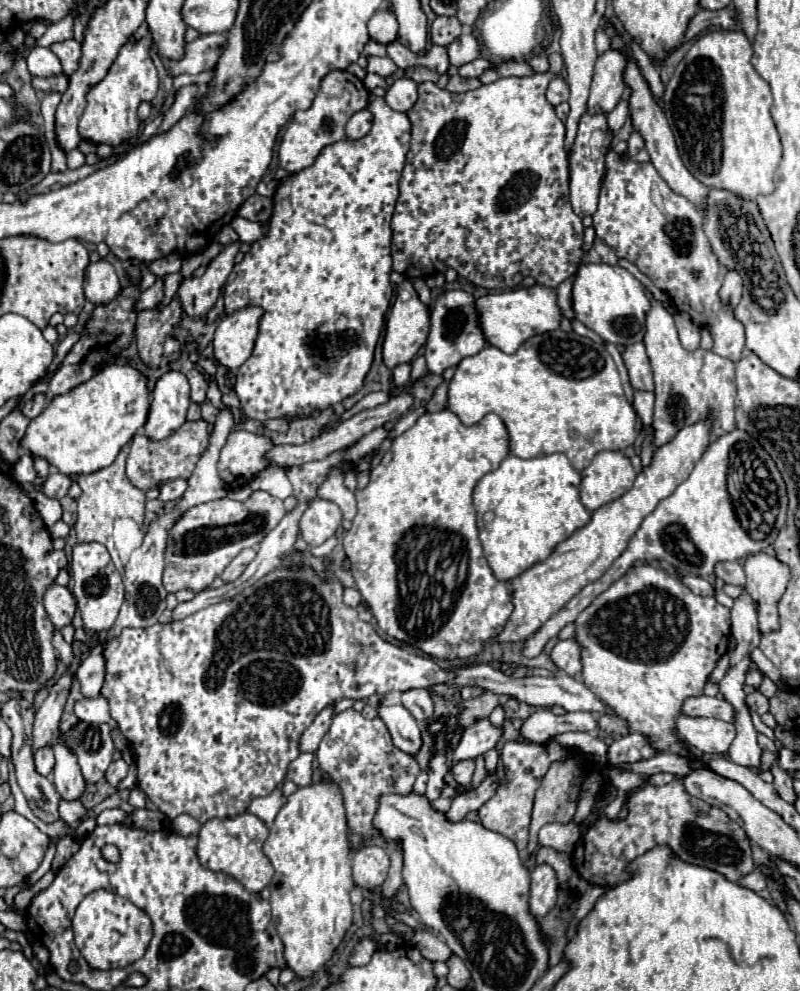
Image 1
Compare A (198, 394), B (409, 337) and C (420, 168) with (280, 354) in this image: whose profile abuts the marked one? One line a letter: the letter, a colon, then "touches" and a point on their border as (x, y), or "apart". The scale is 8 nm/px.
A: apart
B: touches (385, 318)
C: touches (399, 190)

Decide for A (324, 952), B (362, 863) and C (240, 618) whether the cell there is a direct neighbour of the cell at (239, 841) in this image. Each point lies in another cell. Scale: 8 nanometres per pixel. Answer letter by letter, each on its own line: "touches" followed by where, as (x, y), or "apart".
A: touches (268, 857)
B: apart
C: touches (224, 817)

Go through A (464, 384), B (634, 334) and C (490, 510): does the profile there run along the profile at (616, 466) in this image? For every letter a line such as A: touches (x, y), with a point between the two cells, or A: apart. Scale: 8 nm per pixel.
A: touches (598, 452)
B: apart
C: touches (580, 497)

